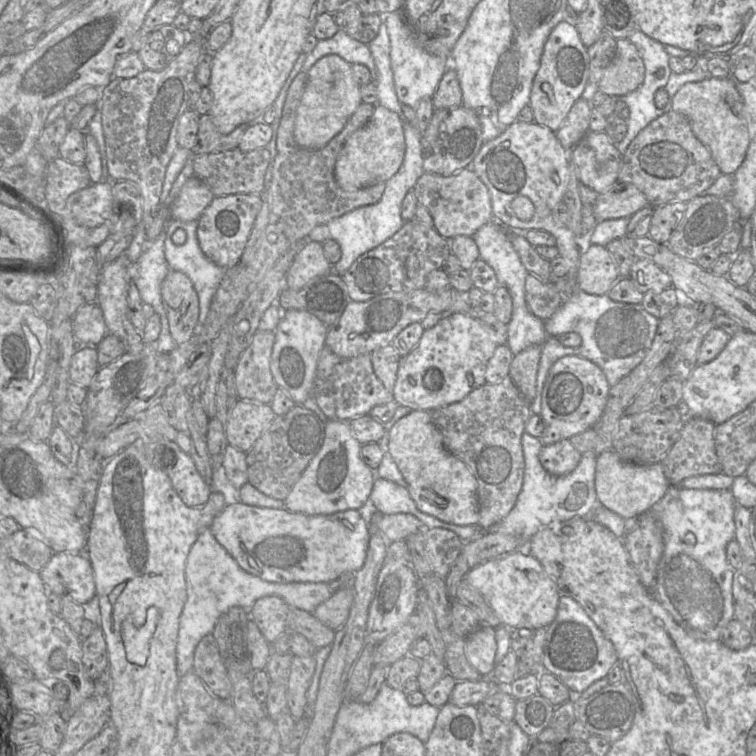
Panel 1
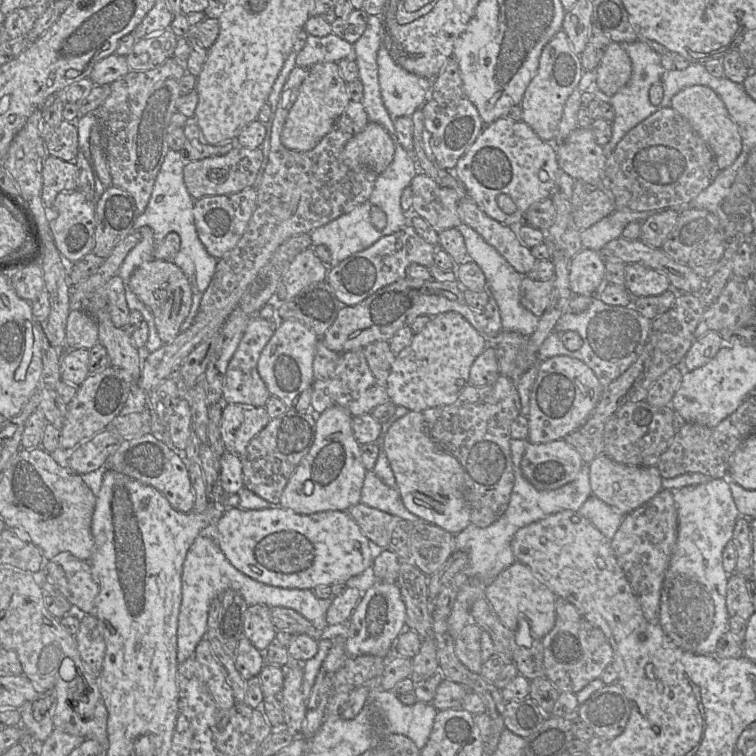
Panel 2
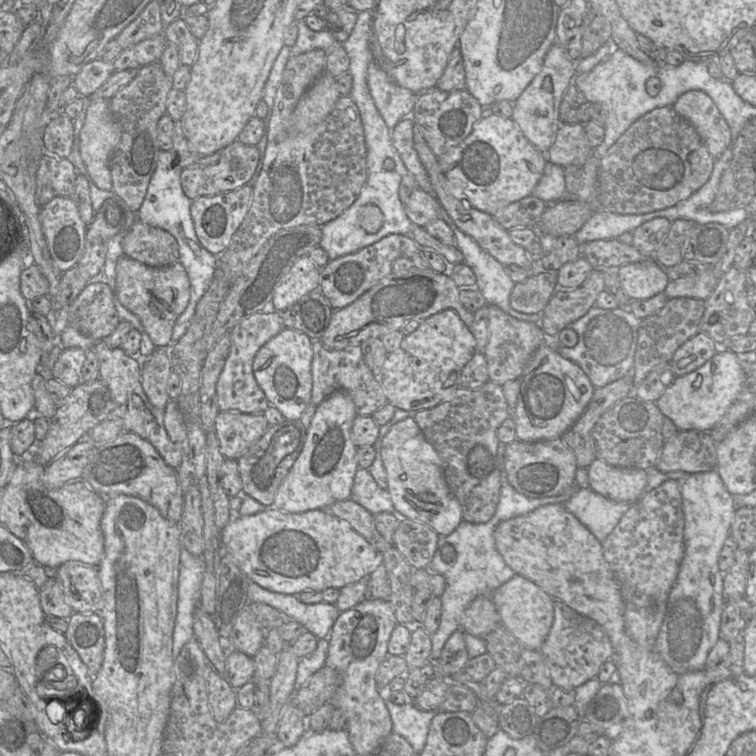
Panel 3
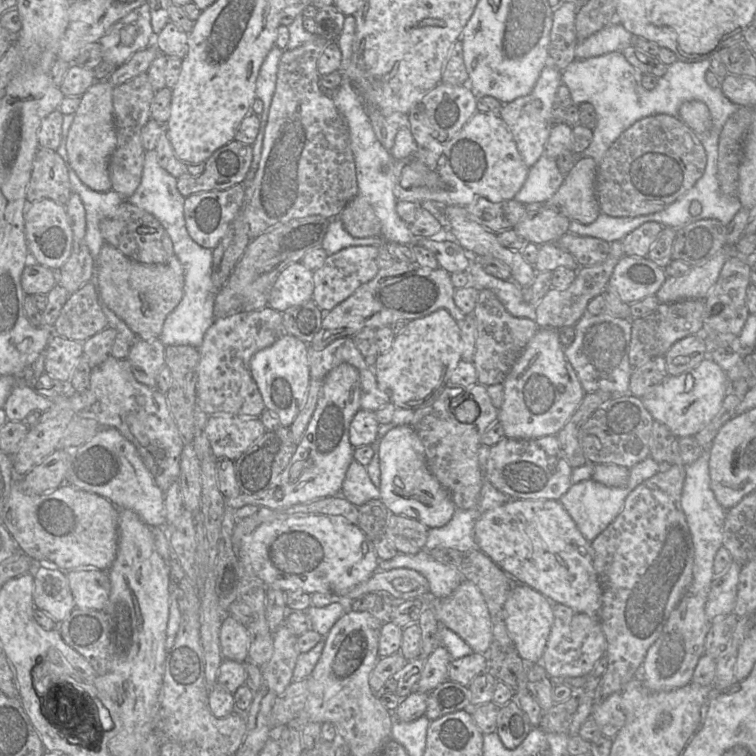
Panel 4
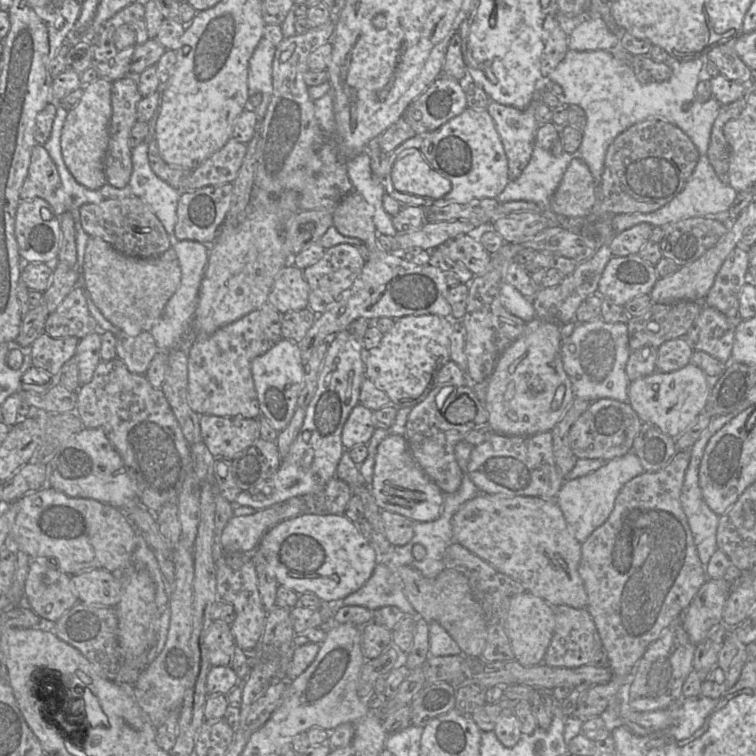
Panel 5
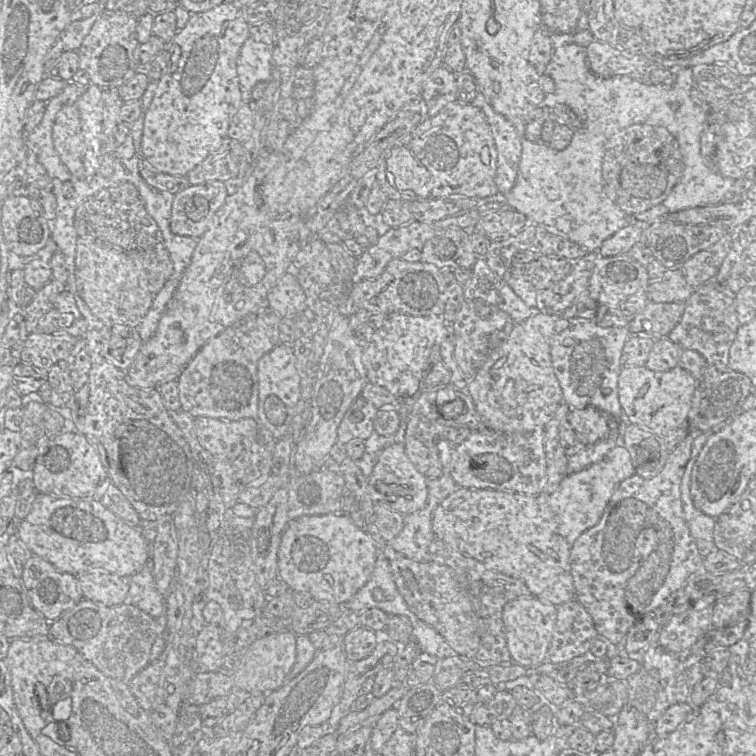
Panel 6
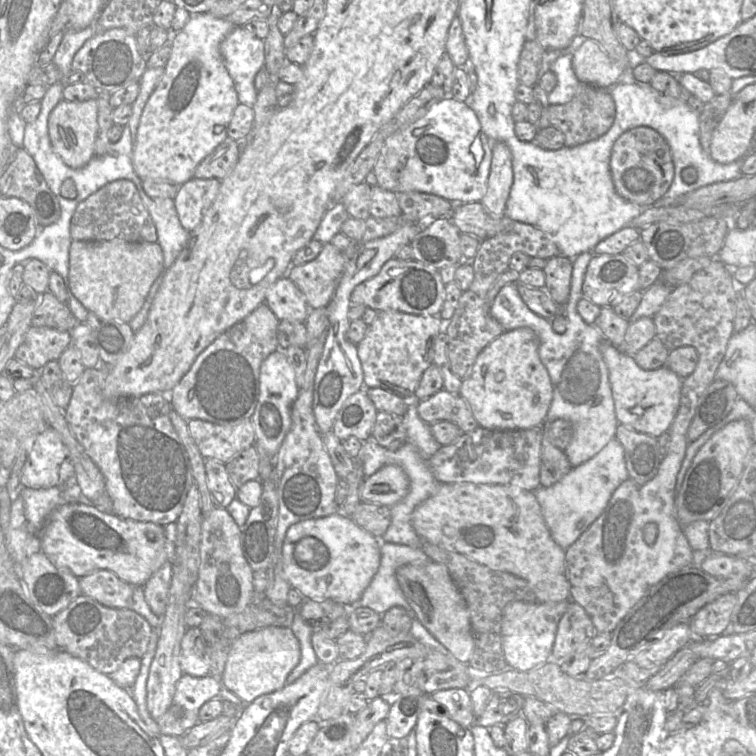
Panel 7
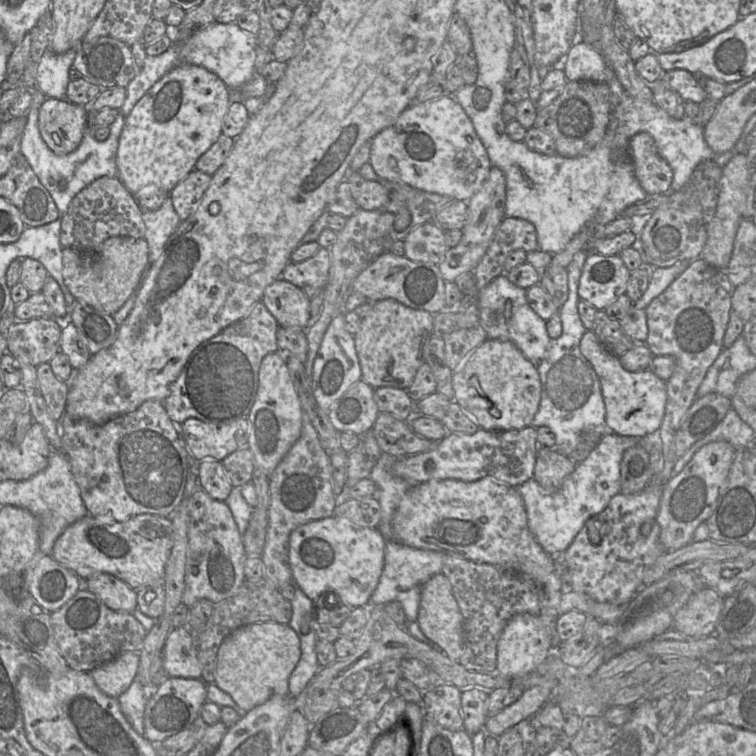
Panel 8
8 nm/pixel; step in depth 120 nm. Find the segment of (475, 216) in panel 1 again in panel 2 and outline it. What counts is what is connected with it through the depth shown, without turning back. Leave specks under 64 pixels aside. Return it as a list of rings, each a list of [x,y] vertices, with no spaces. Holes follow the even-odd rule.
[[[418,172],[411,183],[413,201],[410,214],[424,218],[437,233],[449,228],[457,228],[461,223],[458,215],[459,196],[455,190],[440,187],[432,178]]]

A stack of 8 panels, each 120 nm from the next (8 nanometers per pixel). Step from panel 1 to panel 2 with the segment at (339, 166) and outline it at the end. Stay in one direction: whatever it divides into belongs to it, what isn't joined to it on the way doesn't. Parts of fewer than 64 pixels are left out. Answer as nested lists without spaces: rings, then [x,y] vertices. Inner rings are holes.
[[[369,122],[365,129],[348,141],[342,161],[352,170],[370,169],[382,173],[393,161],[395,143],[379,124]]]

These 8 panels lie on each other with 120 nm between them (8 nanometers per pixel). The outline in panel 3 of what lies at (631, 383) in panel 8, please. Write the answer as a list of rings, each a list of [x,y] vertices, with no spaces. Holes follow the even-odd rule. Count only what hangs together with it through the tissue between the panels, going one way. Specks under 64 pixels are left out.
[[[725,350],[716,353],[703,366],[691,373],[676,377],[674,382],[655,403],[662,414],[671,419],[680,431],[698,430],[710,432],[738,398],[746,378],[747,375],[742,369],[738,355]]]

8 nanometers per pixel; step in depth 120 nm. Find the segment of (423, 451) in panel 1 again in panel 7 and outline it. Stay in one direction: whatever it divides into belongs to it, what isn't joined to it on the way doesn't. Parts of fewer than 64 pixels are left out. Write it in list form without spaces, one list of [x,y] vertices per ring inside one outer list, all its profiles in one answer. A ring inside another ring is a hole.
[[[388,464],[364,479],[360,487],[363,502],[393,506],[409,491],[409,480],[404,470],[395,464]]]

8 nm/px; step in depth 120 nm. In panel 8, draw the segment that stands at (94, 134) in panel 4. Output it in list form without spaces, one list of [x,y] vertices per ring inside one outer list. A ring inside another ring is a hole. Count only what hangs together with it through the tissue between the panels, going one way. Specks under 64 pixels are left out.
[[[47,98],[39,109],[41,137],[56,155],[67,155],[79,147],[88,117],[89,112],[83,105]]]

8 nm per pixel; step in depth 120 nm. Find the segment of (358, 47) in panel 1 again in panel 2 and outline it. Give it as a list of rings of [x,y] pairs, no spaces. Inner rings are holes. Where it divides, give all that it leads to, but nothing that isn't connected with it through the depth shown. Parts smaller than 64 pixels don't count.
[[[307,32],[303,49],[297,53],[296,66],[310,68],[318,63],[338,62],[342,59],[356,60],[354,45],[331,33],[317,37]]]

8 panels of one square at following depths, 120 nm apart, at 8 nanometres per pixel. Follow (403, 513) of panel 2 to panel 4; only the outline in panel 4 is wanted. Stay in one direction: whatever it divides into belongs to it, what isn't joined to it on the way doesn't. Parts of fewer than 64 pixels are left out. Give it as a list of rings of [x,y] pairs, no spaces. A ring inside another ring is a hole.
[[[356,460],[347,469],[340,494],[356,506],[372,499],[380,499],[379,488],[371,481],[366,467]]]

